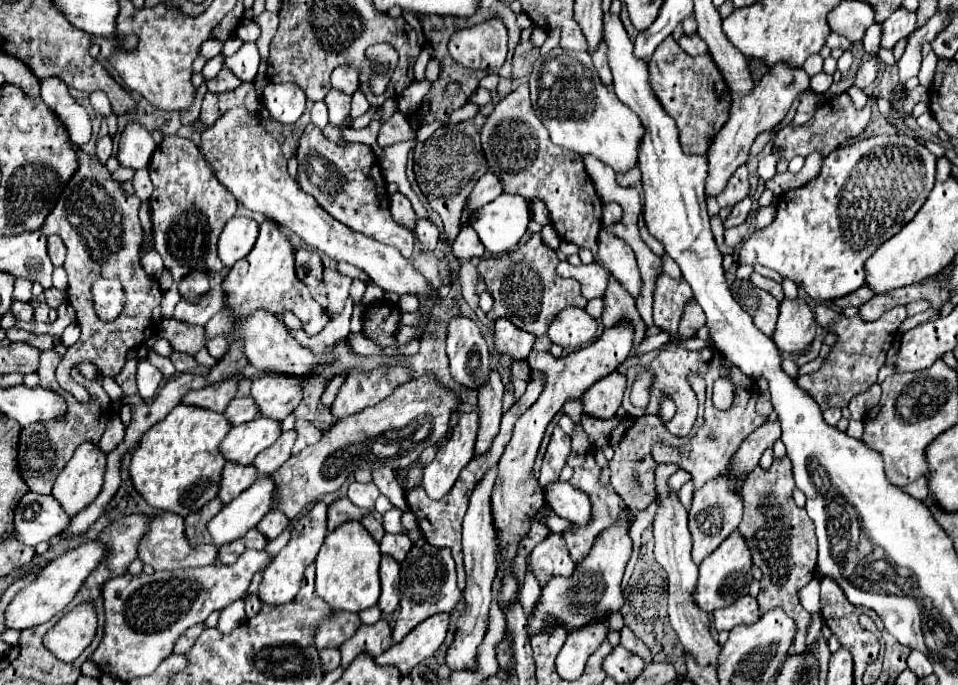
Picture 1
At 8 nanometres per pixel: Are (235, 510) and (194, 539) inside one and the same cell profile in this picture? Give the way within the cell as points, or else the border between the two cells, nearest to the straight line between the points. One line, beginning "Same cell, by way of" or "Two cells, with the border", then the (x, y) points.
Two cells, with the border (212, 543), (212, 538), (209, 534), (207, 524), (221, 511), (221, 508), (223, 508), (224, 505)

